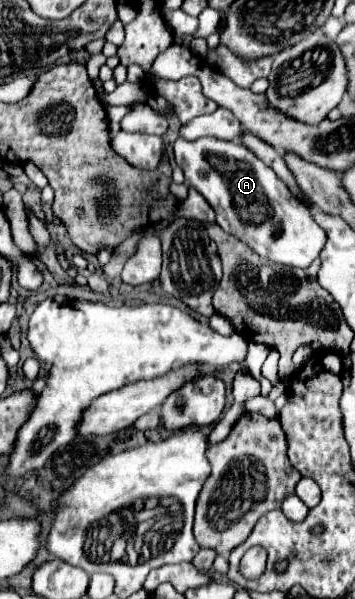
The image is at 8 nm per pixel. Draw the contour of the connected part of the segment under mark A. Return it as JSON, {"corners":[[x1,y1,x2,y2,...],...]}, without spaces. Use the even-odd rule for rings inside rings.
{"corners":[[205,136,205,138,197,138,193,142,179,138,179,140,175,140,173,150,175,150,177,166,185,172,185,180,189,182,189,186,193,186,195,190,199,190,205,196,205,200,211,204,211,208,217,214,217,224,227,234,233,234,235,238,239,238,241,242,251,246,259,256,279,262,279,264,285,264,285,266,303,268,303,266,309,266,319,256,319,252,325,244,323,228,319,228,319,224,315,224,309,208,305,204,301,204,289,192,289,188,285,186,283,180,277,178,273,168,263,164,245,146,241,146,239,142,217,140,217,138]]}

